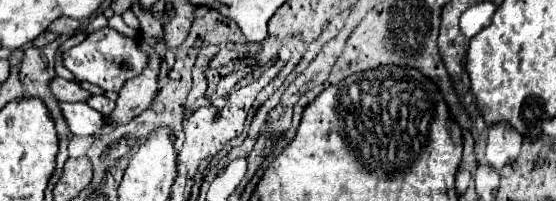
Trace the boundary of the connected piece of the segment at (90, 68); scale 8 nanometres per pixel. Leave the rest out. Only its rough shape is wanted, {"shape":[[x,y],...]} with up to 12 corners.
{"shape":[[108,26],[62,52],[78,82],[118,92],[148,54]]}

